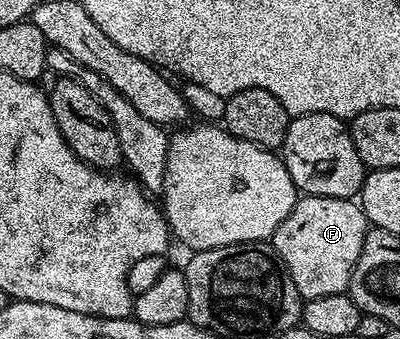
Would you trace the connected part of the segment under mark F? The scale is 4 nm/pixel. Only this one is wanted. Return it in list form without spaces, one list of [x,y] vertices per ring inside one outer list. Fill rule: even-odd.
[[[301,195],[270,244],[298,294],[304,300],[313,300],[326,298],[326,294],[347,293],[350,274],[369,230],[366,214],[355,199]]]

